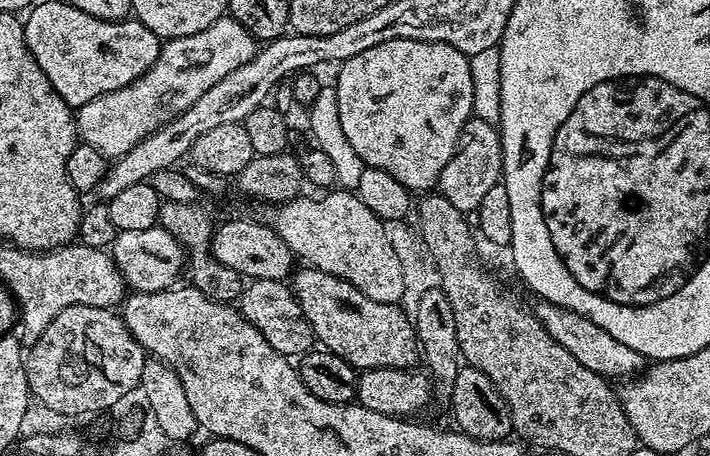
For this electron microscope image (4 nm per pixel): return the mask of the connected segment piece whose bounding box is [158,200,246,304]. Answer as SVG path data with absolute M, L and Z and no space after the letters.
M163 201L160 205L159 227L165 228L174 239L183 246L186 253L186 272L192 275L191 287L202 290L212 300L217 300L223 304L232 304L239 301L246 287L245 277L240 276L230 266L222 266L218 258L214 258L212 253L212 233L214 223L208 217L208 212L197 202L170 202Z

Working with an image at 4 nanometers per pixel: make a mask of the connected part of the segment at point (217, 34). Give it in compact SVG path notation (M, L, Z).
M228 14L221 16L210 26L206 26L206 30L198 30L198 34L164 40L161 43L158 58L150 66L148 72L127 84L126 87L110 90L110 94L102 94L98 98L90 98L90 102L81 104L75 109L74 119L79 139L85 144L94 146L94 150L98 150L103 156L122 157L135 144L142 142L142 138L146 138L151 132L157 132L161 126L167 124L177 112L184 112L194 102L198 102L198 98L202 98L202 94L206 94L206 90L210 90L214 82L226 78L226 74L250 62L250 58L254 58L257 51L256 37L250 35L237 20L232 19Z

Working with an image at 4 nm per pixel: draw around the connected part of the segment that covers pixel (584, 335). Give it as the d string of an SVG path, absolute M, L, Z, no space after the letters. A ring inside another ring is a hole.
M541 301L538 306L534 311L543 326L546 327L547 333L560 346L569 350L570 354L574 354L574 358L577 358L578 362L581 362L586 369L593 370L605 379L615 380L614 378L633 377L645 367L645 357L623 345L622 342L603 330L602 326L595 325L594 322L584 318L576 311L568 311L548 301Z

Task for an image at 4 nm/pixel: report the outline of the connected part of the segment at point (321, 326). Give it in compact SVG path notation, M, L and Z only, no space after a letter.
M307 266L297 267L291 273L290 287L317 341L353 368L417 367L422 353L420 341L416 338L416 326L413 317L409 313L407 316L400 304L374 302L374 298L366 298L366 294L350 282Z

